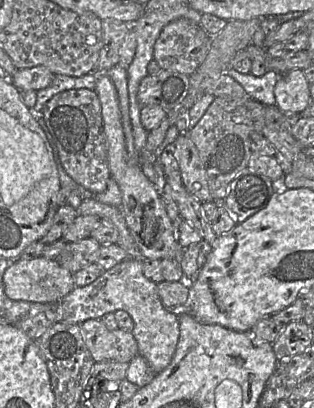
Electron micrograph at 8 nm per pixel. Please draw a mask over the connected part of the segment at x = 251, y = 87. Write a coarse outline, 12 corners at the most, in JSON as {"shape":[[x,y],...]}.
{"shape":[[227,70],[253,99],[276,105],[274,87],[280,73],[263,76]]}

